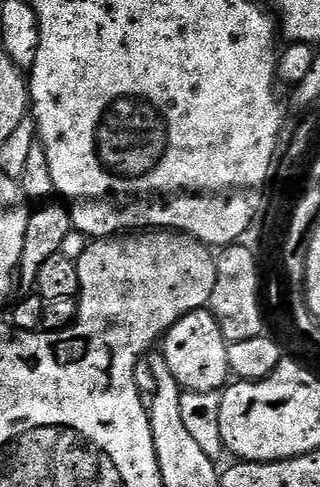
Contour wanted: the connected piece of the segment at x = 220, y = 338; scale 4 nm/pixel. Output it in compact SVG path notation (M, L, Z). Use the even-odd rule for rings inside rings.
M209 310L193 311L176 321L166 332L160 350L168 361L168 369L172 369L172 377L187 392L221 392L231 378L228 344Z

